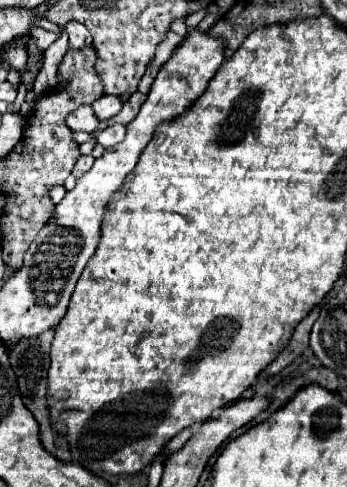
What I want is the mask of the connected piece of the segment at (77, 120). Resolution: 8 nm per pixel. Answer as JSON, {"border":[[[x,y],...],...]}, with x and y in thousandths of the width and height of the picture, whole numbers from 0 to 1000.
{"border":[[[231,216],[219,228],[207,228],[196,236],[190,253],[196,253],[196,265],[242,269],[242,273],[259,273],[259,277],[271,277],[288,265],[288,248],[265,232],[259,216]]]}

